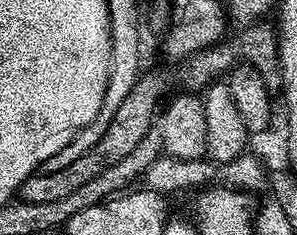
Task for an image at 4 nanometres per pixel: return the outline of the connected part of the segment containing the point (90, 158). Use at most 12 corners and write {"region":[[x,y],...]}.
{"region":[[277,29],[198,49],[144,72],[81,159],[32,173],[18,200],[56,202],[124,159],[161,102],[198,94],[242,62],[278,90]]}

